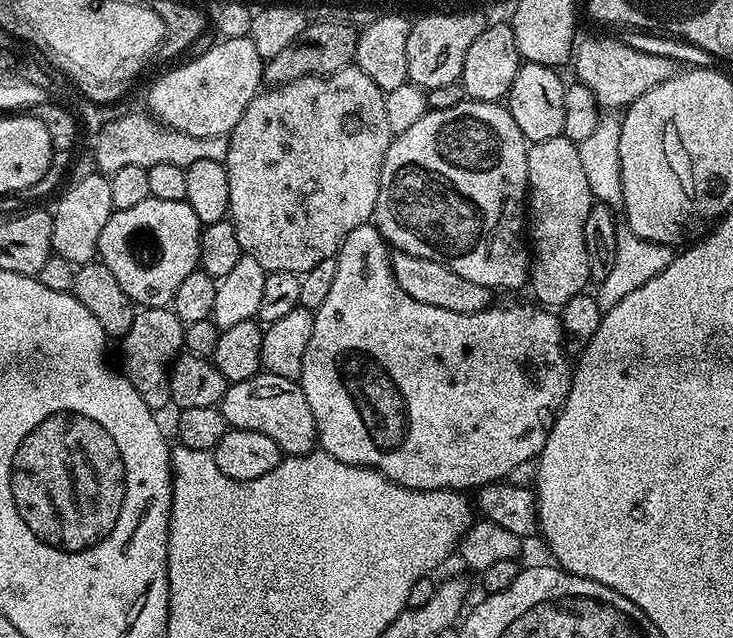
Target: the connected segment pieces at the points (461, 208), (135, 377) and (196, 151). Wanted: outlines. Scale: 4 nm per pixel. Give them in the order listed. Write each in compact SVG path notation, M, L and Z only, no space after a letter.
M466 98L450 110L429 110L410 130L395 133L390 150L386 150L374 217L377 230L395 251L442 263L479 286L491 290L525 287L530 280L530 248L526 243L528 145L503 103Z
M141 307L130 330L119 341L121 364L119 367L122 369L122 374L130 382L130 386L138 390L142 402L146 402L146 406L150 409L161 410L160 408L169 407L172 404L168 369L185 347L185 327L184 323L173 314L171 307Z
M141 112L116 116L101 126L96 136L96 145L92 148L92 156L101 173L110 174L114 170L122 170L122 166L142 166L148 169L150 166L158 166L158 162L170 162L185 169L202 158L210 158L210 162L223 162L226 158L227 136L182 134L173 128L165 128L159 120Z

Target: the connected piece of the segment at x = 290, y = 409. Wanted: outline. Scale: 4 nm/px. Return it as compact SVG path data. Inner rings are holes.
M261 371L245 380L233 380L218 407L229 429L241 428L266 434L274 438L284 456L305 456L317 447L316 423L310 414L310 404L306 402L306 394L302 394L299 383L290 378Z

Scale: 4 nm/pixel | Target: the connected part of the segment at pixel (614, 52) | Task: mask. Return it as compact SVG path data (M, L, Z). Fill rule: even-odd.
M596 36L593 40L582 40L574 48L574 61L576 60L575 79L591 90L594 98L599 101L601 109L604 110L623 110L627 108L639 96L646 94L646 90L654 90L654 86L674 78L678 71L675 60L662 58L662 54L642 54L642 50L634 50L634 46L630 46L627 39L624 38L615 40L612 36Z

